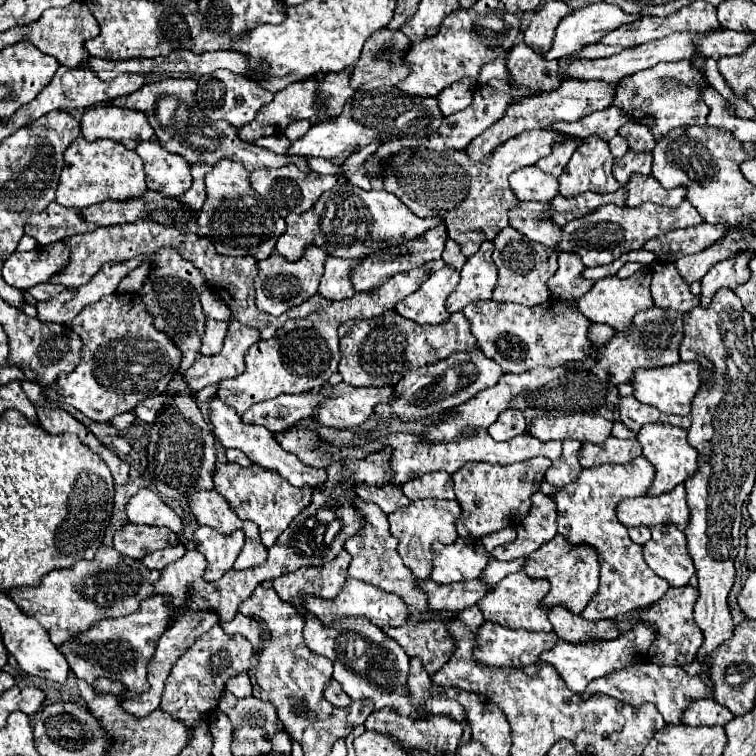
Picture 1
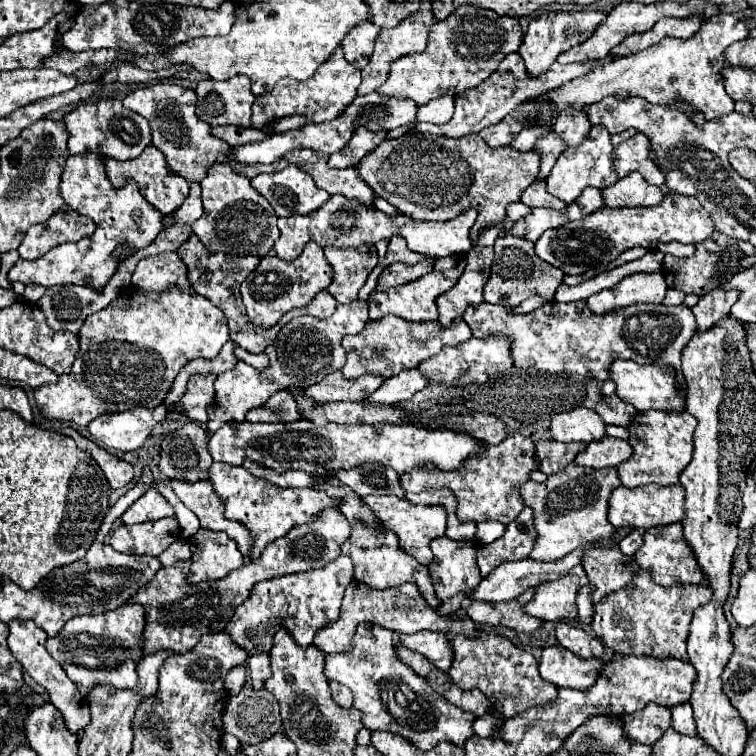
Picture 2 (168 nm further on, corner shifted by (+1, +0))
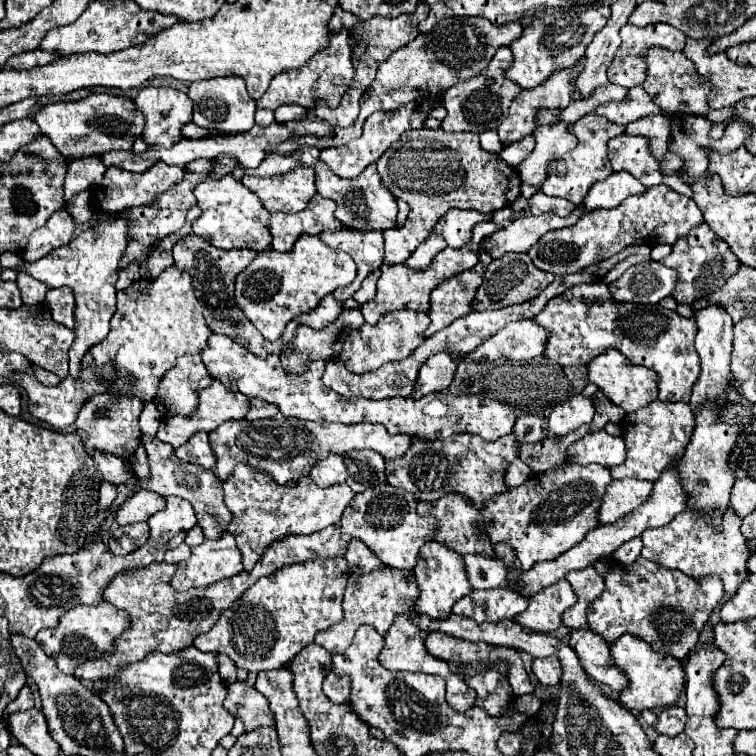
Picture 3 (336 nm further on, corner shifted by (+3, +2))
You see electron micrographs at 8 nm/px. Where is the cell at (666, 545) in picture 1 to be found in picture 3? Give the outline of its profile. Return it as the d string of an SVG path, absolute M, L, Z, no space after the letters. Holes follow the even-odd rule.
M684 510L666 526L644 530L644 534L642 534L644 548L642 548L640 556L646 560L652 560L664 568L676 568L696 580L706 578L706 576L718 576L724 584L726 594L732 596L738 590L738 586L742 584L742 580L748 576L746 560L750 558L750 550L746 546L746 538L740 532L740 524L742 524L742 520L736 518L736 514L732 510L728 510L724 514L724 530L720 530L720 534L716 534L716 530L708 530L708 526L704 526L704 522L700 522L700 518L696 518L696 514L688 514Z

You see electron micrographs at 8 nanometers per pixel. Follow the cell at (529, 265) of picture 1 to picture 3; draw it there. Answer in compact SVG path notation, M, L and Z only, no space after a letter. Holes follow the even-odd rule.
M508 252L502 258L492 260L492 264L488 266L488 270L484 274L484 284L478 288L476 298L472 300L472 308L474 310L498 310L498 308L506 308L510 304L520 304L520 302L532 300L552 280L554 280L554 274L538 270L526 252Z

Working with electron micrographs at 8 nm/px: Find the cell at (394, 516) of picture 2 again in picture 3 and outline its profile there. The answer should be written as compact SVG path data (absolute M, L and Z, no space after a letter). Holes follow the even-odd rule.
M390 484L356 494L340 520L340 530L344 534L360 538L386 566L400 570L412 570L416 566L420 548L434 538L436 528L436 518L416 514L412 494Z

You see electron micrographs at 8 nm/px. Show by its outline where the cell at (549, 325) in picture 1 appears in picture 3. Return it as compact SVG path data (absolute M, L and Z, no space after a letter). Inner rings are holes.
M592 282L592 284L580 284L572 290L566 290L564 294L552 298L548 306L534 318L540 326L548 330L548 342L544 348L544 358L558 362L562 366L586 366L590 360L594 360L600 352L616 346L616 350L622 350L624 356L632 364L642 364L646 368L652 368L660 380L658 380L658 398L662 402L690 402L692 386L696 384L696 378L700 374L700 360L694 350L694 336L696 336L696 322L692 318L684 318L674 310L666 310L660 304L632 304L632 302L616 302L606 294L604 282Z

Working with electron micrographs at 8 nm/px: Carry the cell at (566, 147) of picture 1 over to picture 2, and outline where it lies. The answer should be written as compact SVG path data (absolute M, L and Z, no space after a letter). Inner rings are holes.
M586 110L582 112L574 112L574 116L570 116L570 112L562 112L562 116L556 118L554 130L562 136L562 140L568 146L578 146L586 132L590 130L590 120L586 116Z

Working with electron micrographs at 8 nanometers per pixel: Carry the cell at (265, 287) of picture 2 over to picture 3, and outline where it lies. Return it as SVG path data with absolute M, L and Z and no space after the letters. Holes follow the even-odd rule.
M302 234L290 252L282 254L276 250L264 250L252 260L252 264L246 270L242 270L238 274L238 278L236 278L236 304L240 306L240 310L246 314L246 318L260 330L260 334L266 340L278 340L278 336L282 334L282 330L290 318L312 310L320 302L322 296L332 294L338 286L350 284L354 278L356 278L356 264L352 262L352 258L348 254L330 250L328 246L324 246L324 242L318 236Z

